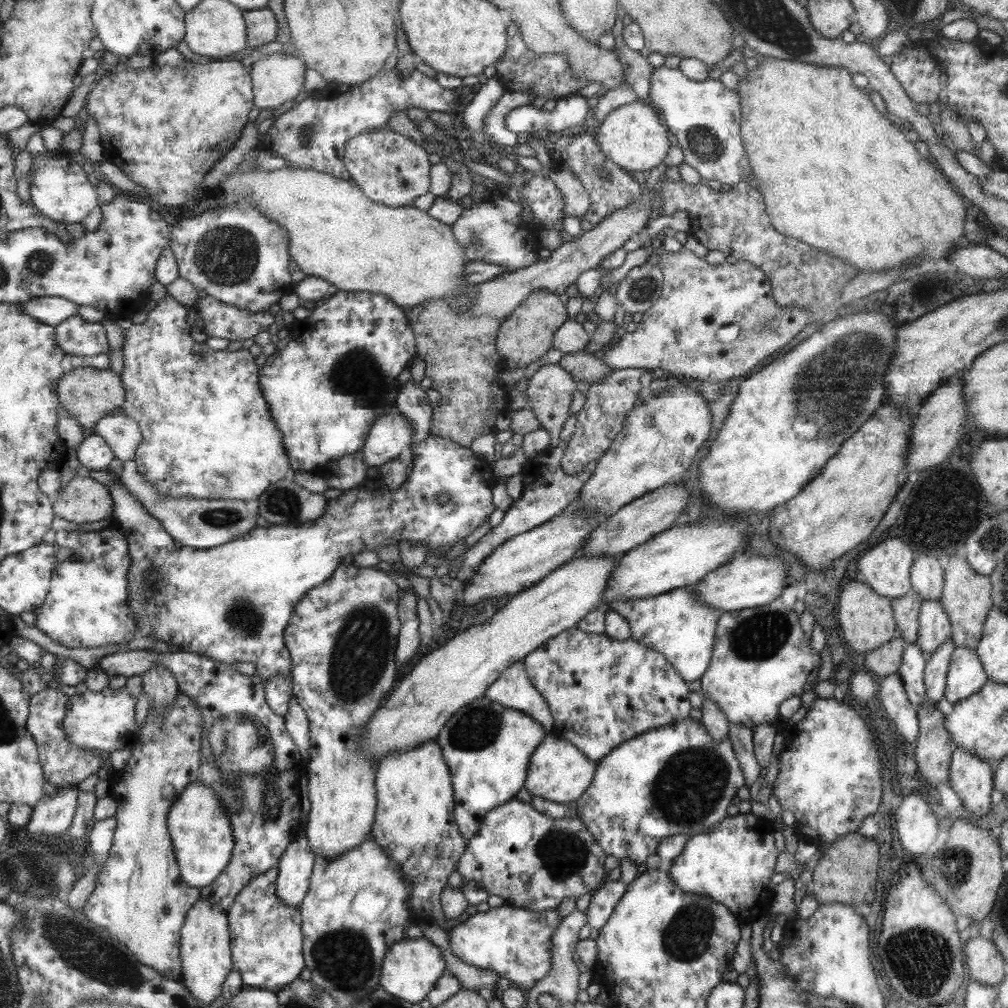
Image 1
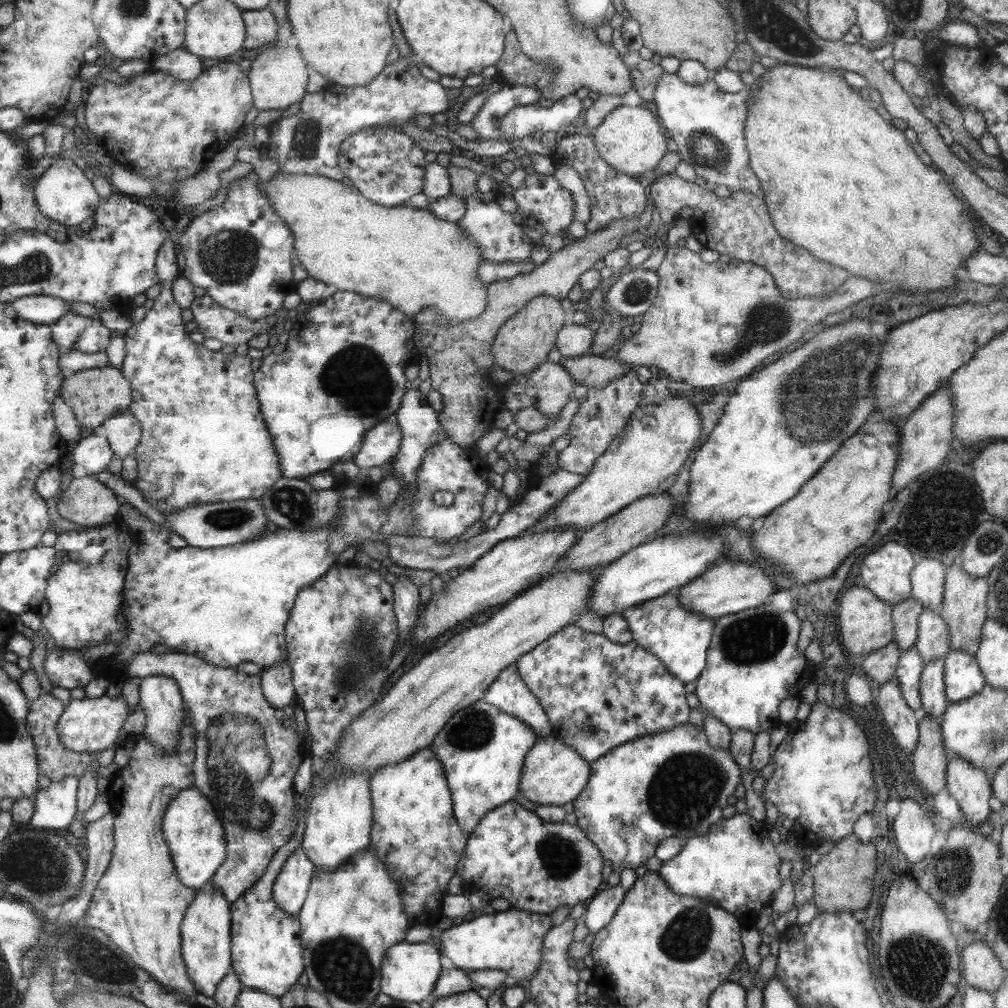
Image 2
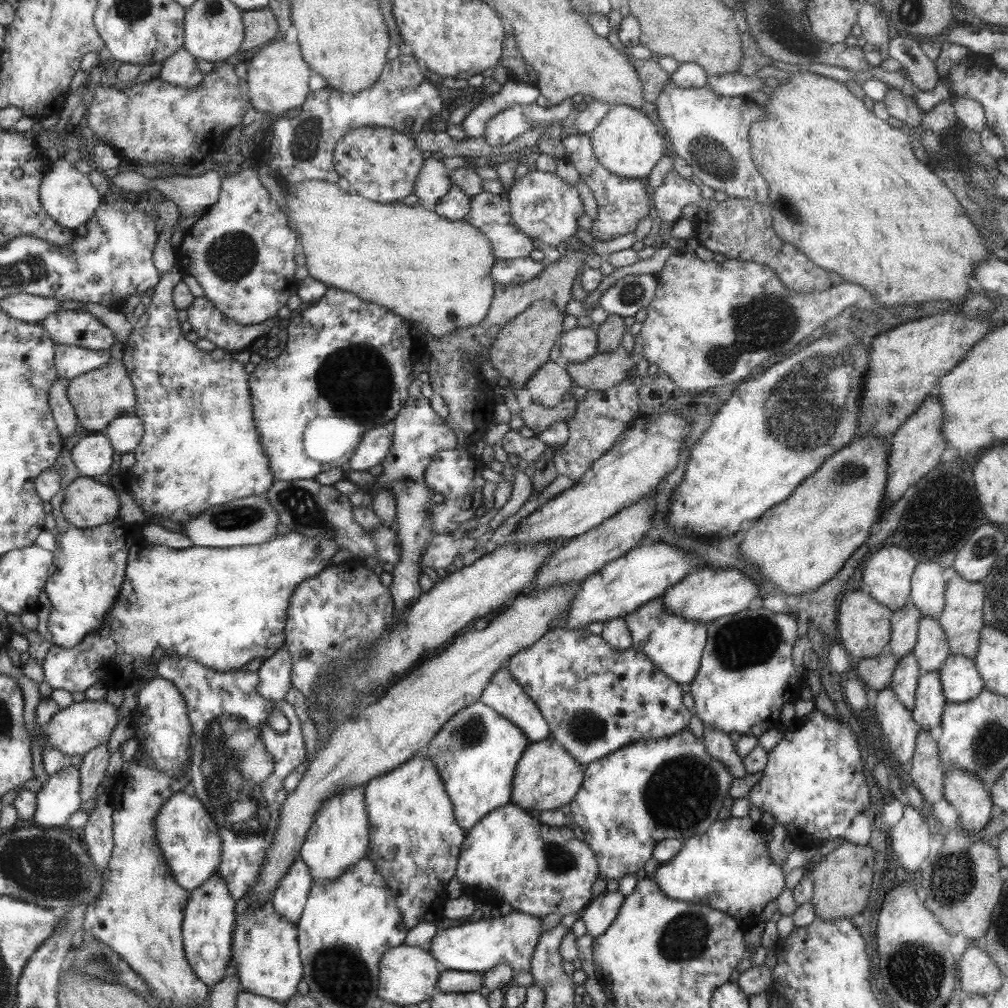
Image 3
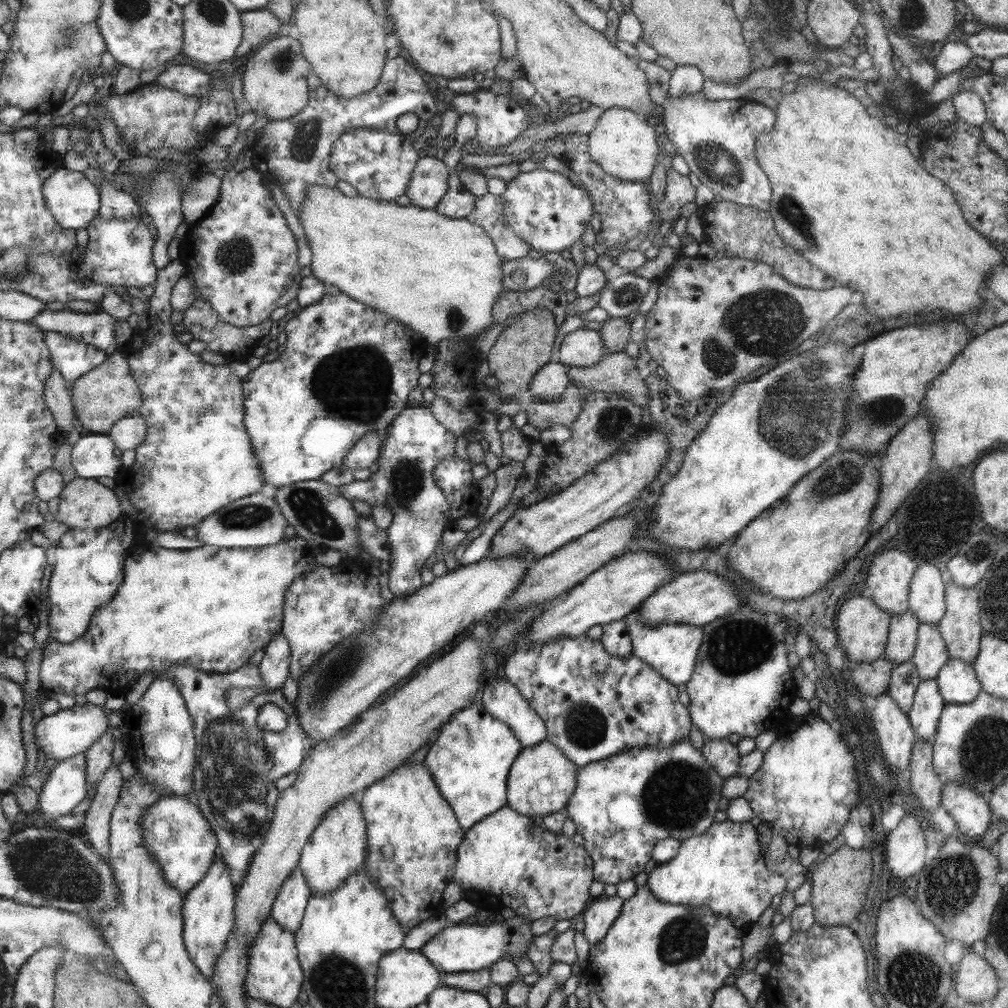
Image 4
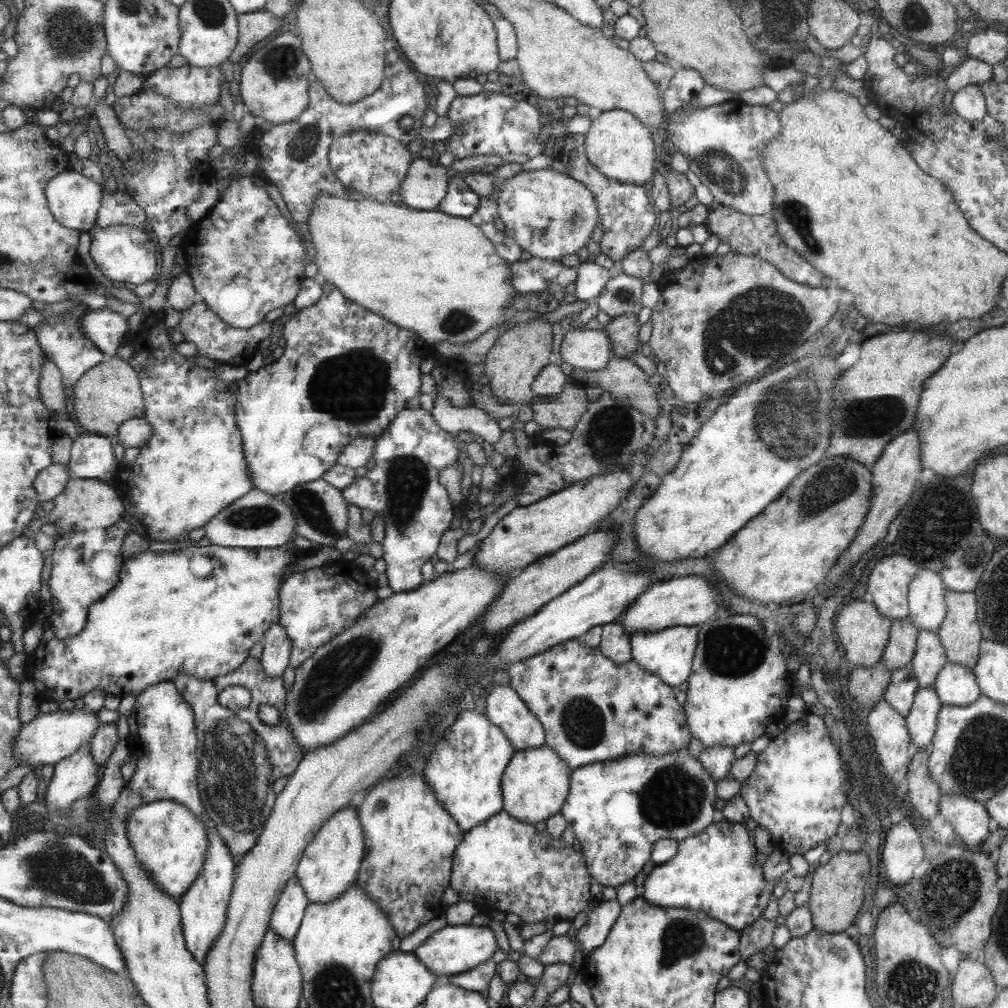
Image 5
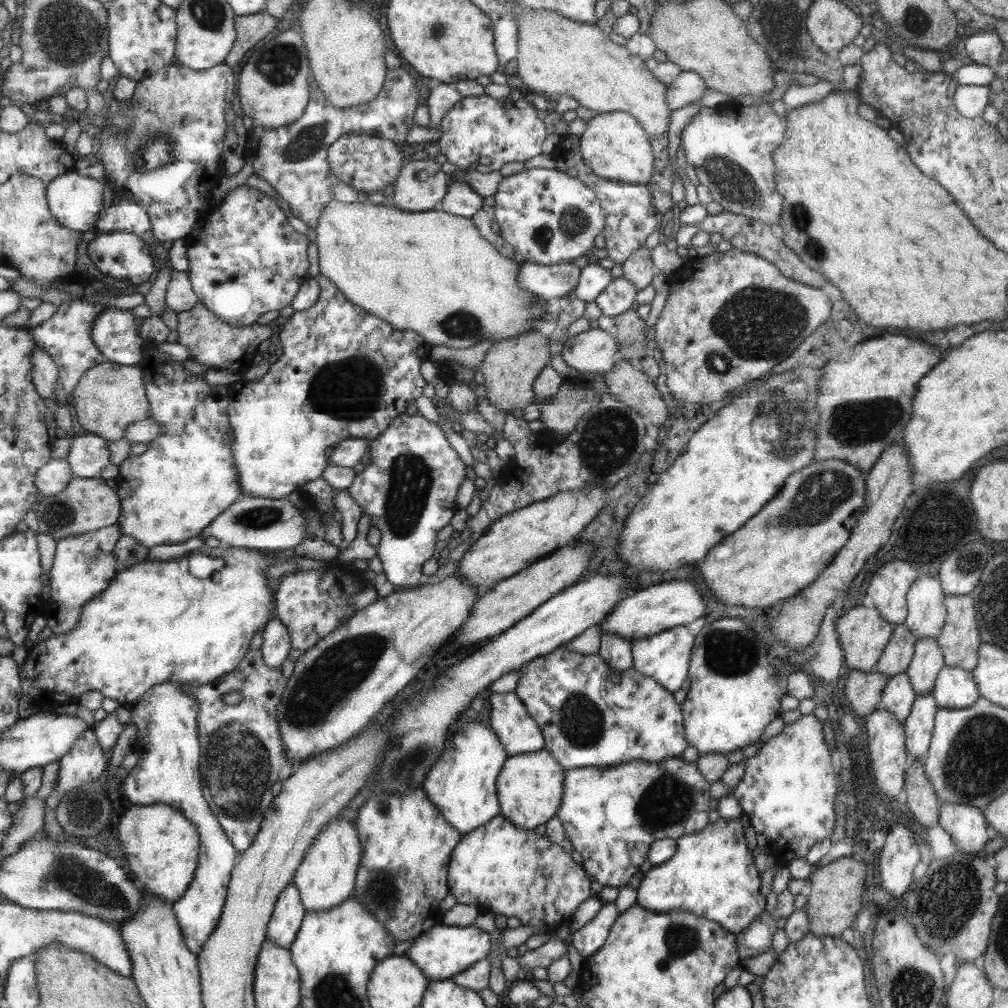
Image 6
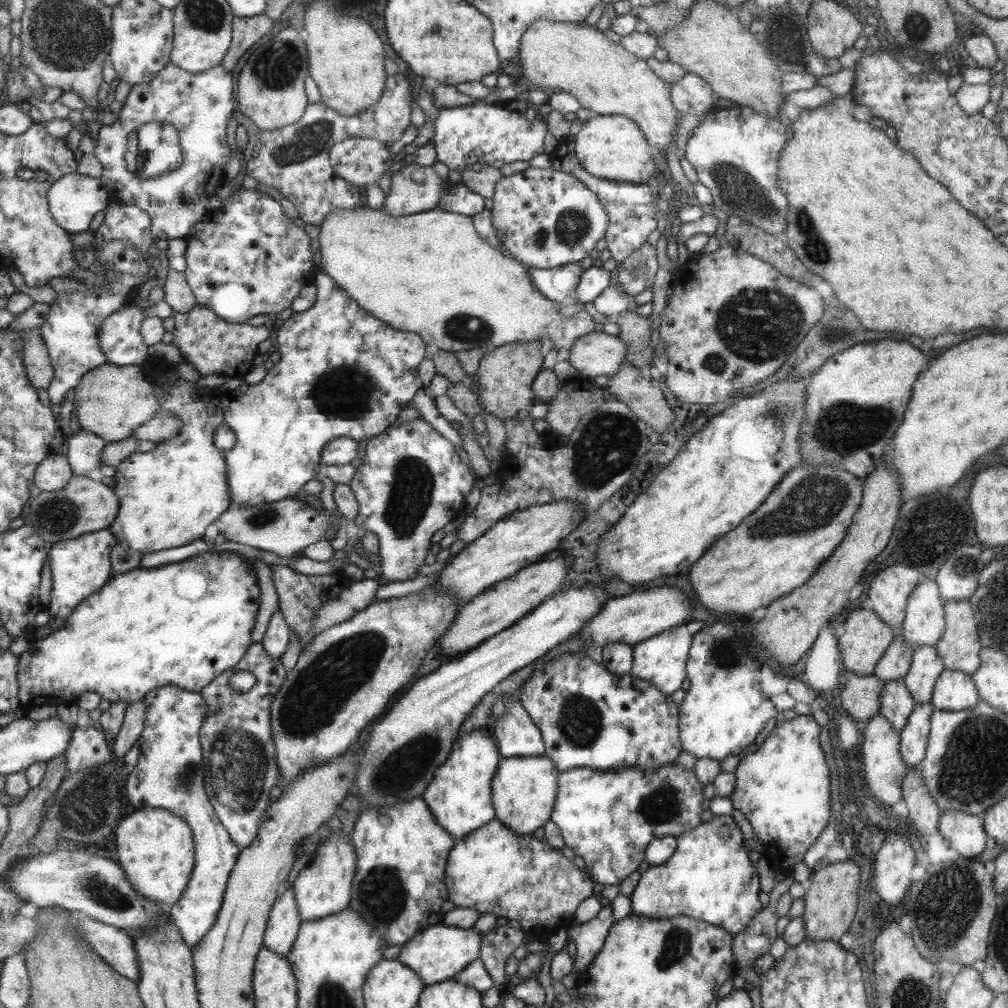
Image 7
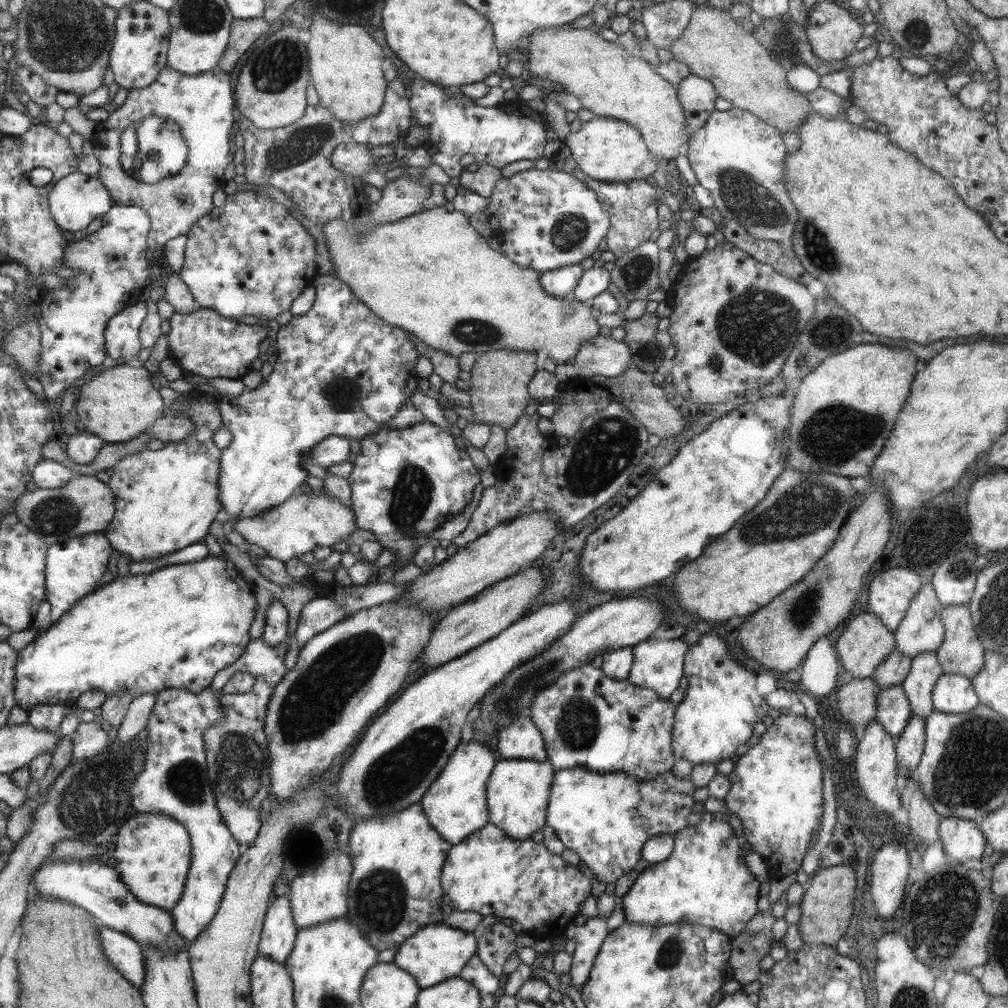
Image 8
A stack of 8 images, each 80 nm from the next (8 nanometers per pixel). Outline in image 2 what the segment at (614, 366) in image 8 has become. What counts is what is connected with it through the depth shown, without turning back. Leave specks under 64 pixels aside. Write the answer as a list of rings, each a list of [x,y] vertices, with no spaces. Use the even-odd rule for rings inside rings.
[[[572,322],[563,327],[558,334],[557,344],[555,344],[561,358],[587,355],[593,342],[594,330],[592,326]]]

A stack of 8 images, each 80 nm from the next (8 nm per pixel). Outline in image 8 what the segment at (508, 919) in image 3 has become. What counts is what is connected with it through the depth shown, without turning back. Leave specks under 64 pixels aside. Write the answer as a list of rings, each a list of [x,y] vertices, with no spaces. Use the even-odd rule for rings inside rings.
[[[445,924],[427,925],[396,947],[392,964],[405,969],[415,977],[419,988],[439,984],[457,977],[471,957],[477,954],[477,933],[456,929]]]

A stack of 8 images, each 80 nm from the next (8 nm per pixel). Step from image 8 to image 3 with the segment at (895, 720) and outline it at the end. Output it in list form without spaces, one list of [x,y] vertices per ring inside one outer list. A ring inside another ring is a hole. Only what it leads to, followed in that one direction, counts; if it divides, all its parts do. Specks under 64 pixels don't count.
[[[912,652],[898,659],[888,687],[891,688],[891,692],[895,694],[895,697],[902,701],[906,709],[913,709],[915,688],[920,675],[921,670]]]

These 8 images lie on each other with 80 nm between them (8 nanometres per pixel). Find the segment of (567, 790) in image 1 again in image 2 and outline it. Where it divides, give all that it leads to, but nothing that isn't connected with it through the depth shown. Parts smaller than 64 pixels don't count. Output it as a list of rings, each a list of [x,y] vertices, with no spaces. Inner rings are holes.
[[[553,734],[535,742],[524,760],[523,776],[517,793],[535,805],[562,805],[569,808],[590,780],[590,763],[583,761],[577,752],[557,740]]]

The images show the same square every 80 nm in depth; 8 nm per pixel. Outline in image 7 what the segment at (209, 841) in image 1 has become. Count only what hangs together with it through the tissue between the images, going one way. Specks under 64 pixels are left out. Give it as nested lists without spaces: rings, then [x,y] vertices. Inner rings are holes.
[[[162,808],[135,810],[115,830],[118,861],[135,890],[155,902],[174,905],[183,897],[195,870],[194,830],[182,817]]]

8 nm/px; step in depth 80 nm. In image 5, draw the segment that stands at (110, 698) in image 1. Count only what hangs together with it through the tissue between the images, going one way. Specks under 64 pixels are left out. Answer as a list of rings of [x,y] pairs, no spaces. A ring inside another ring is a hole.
[[[86,708],[48,714],[41,713],[27,725],[23,724],[17,737],[17,743],[15,743],[13,756],[17,756],[17,760],[22,763],[30,763],[33,768],[37,765],[56,765],[58,762],[74,756],[79,749],[91,743],[99,727],[101,727],[99,716],[95,711]]]

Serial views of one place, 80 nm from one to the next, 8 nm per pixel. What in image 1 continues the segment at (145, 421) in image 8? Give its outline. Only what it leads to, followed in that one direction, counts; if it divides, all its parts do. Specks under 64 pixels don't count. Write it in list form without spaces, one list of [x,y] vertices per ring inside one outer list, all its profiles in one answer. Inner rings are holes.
[[[93,367],[73,368],[59,381],[60,404],[85,428],[94,430],[96,424],[111,411],[123,408],[126,403],[126,385],[122,377],[111,370]]]

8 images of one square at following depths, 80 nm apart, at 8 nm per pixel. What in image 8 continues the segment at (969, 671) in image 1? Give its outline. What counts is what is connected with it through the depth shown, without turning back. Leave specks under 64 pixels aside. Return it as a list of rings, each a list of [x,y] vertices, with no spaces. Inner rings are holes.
[[[942,673],[931,692],[933,710],[947,714],[963,714],[978,707],[978,696],[970,679],[959,673]]]

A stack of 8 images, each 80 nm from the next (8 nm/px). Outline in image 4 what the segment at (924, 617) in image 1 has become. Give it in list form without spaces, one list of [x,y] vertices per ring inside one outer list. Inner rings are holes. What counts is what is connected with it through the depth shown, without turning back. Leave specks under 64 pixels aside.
[[[919,623],[915,650],[910,663],[917,669],[920,680],[933,680],[949,658],[946,643],[937,625]]]

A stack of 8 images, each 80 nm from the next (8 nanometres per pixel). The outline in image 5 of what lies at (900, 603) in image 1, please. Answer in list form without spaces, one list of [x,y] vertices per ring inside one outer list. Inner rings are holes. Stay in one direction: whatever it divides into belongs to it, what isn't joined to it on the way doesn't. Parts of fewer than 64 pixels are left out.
[[[909,619],[890,621],[889,642],[880,661],[890,672],[909,664],[916,645],[918,628]]]

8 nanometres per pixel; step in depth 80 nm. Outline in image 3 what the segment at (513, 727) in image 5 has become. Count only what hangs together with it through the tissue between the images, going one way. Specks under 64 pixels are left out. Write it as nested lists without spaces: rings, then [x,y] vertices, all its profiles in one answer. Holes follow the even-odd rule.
[[[507,667],[497,672],[493,679],[483,688],[479,700],[488,708],[523,731],[529,743],[535,743],[550,736],[550,726],[545,723],[533,700],[521,690],[521,686],[511,677]]]

